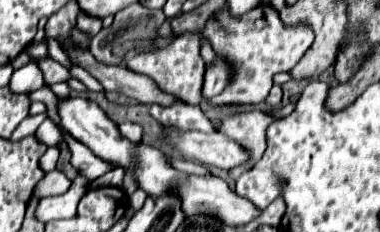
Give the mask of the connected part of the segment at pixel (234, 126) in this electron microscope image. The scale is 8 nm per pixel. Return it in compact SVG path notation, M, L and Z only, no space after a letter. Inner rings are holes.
M257 111L229 113L223 115L219 131L241 147L247 147L247 151L251 151L251 163L257 163L265 151L265 129L271 121L273 117Z

